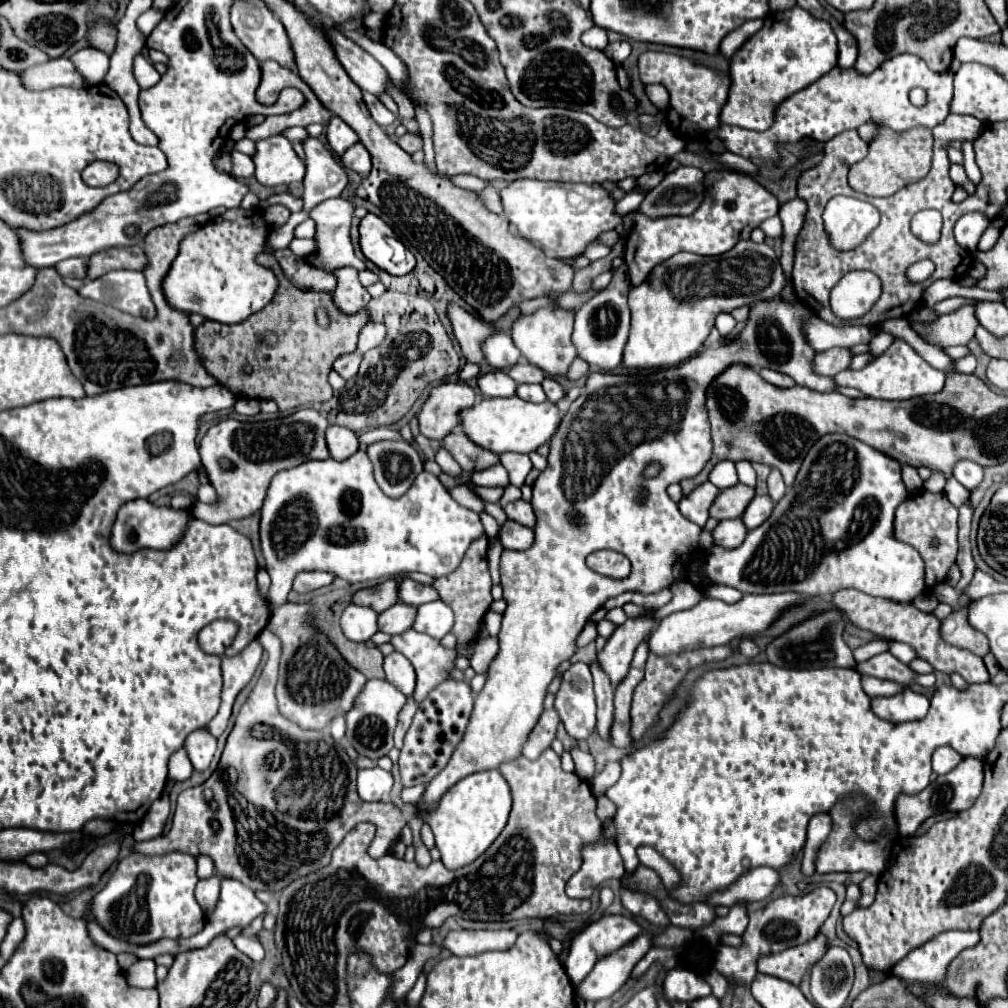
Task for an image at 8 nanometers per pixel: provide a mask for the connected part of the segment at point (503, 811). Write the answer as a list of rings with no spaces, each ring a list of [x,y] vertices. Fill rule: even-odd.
[[[498,770],[478,772],[454,784],[430,812],[428,824],[436,836],[436,848],[442,852],[446,868],[458,868],[474,862],[504,830],[512,810],[510,786]]]

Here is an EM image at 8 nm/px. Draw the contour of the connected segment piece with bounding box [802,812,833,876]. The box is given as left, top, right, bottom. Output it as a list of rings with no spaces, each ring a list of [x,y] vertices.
[[[816,814],[810,824],[808,824],[808,836],[806,836],[806,844],[804,844],[804,858],[802,858],[802,872],[806,876],[812,876],[816,866],[814,860],[818,856],[818,850],[822,846],[822,842],[828,838],[828,834],[832,831],[832,818],[828,814]]]

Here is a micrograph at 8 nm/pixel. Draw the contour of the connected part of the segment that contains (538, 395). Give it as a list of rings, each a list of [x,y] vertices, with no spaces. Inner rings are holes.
[[[520,384],[518,396],[528,400],[528,402],[544,402],[546,400],[546,394],[544,394],[540,384]]]

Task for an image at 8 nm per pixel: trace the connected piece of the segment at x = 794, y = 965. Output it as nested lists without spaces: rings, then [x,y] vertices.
[[[822,934],[812,938],[810,942],[790,948],[782,954],[772,954],[770,958],[760,958],[758,960],[758,972],[778,976],[782,980],[788,980],[792,984],[800,984],[804,972],[810,970],[810,966],[822,958],[826,952],[826,940]]]

